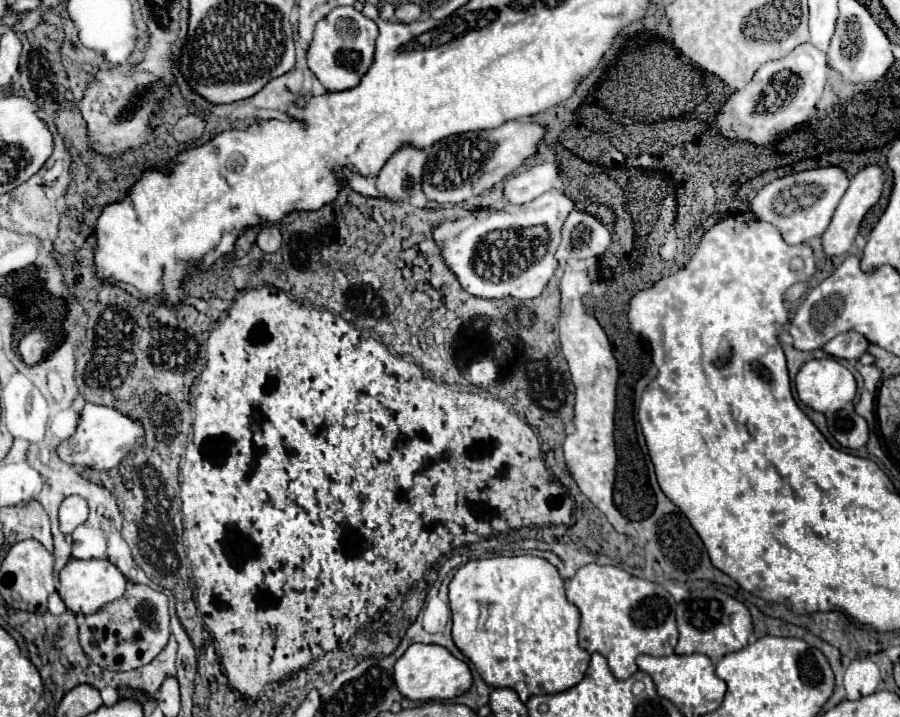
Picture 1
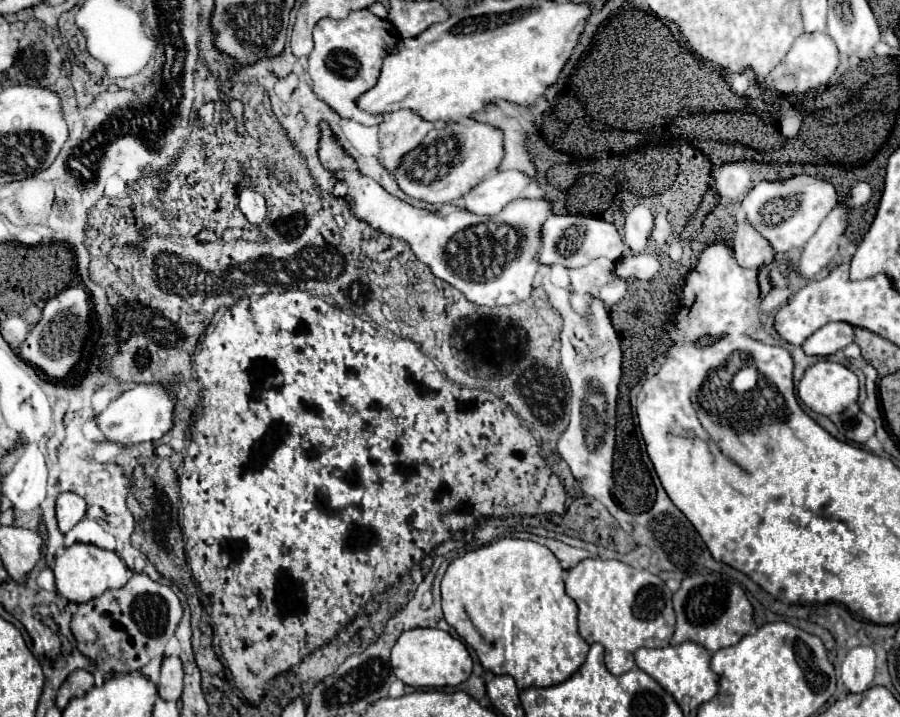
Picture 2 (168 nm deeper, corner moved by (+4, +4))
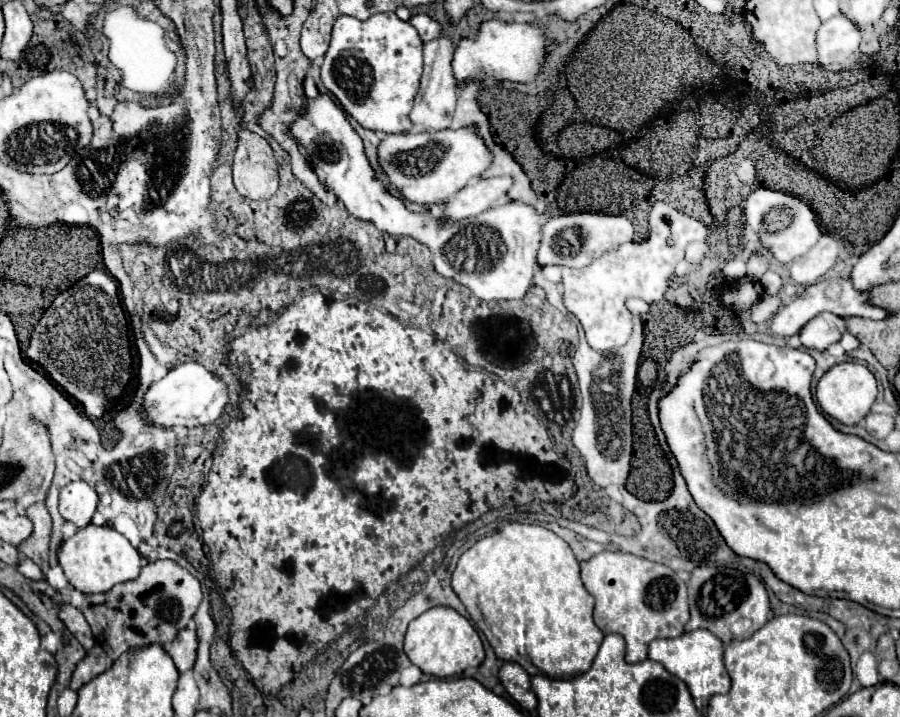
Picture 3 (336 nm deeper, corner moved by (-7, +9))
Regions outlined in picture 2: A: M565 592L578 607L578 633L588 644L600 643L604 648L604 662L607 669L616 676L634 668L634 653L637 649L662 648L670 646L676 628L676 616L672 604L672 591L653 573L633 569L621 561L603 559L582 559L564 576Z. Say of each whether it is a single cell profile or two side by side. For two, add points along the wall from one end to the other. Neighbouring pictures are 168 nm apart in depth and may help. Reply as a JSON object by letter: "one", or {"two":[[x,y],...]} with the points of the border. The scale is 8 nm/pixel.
{"A":"one"}

